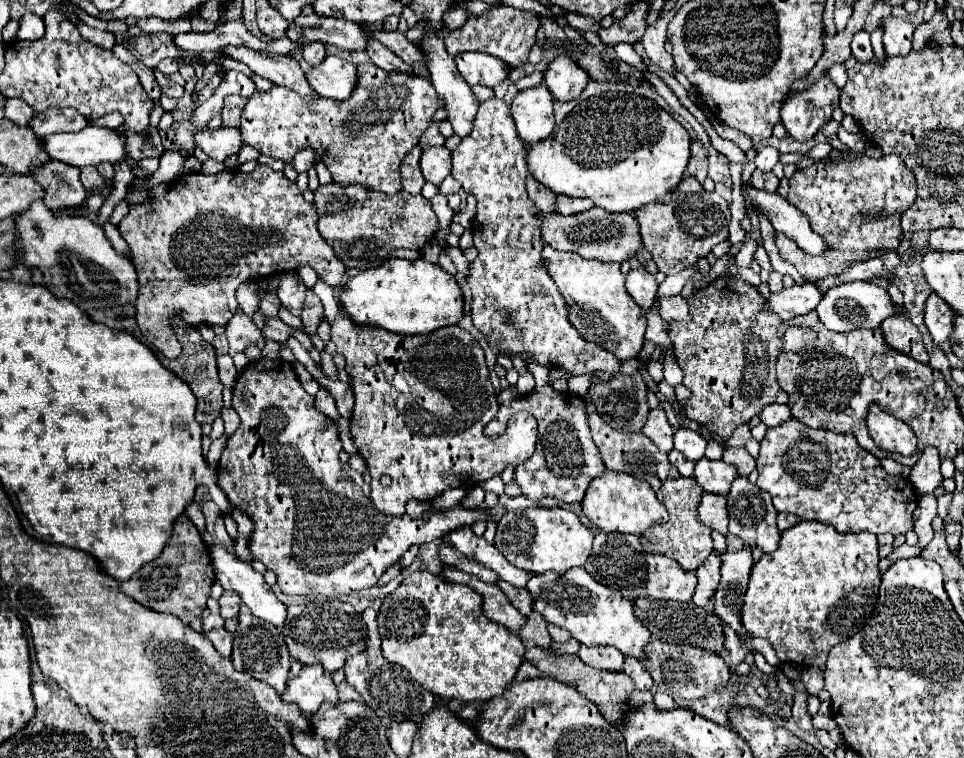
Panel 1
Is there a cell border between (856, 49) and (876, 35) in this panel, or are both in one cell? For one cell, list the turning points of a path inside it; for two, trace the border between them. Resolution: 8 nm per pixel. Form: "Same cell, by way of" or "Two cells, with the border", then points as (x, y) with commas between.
Two cells, with the border (870, 34), (870, 42), (873, 48), (874, 57)

